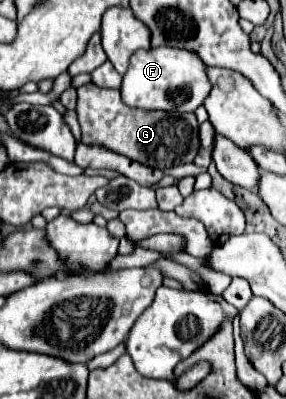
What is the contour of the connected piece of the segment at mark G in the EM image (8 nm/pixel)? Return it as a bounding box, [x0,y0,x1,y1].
[77,83,201,171]

